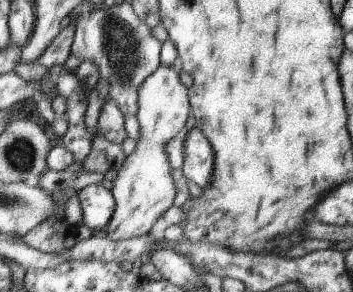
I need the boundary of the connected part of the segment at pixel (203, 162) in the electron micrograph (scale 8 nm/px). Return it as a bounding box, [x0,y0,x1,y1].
[180,128,212,189]

